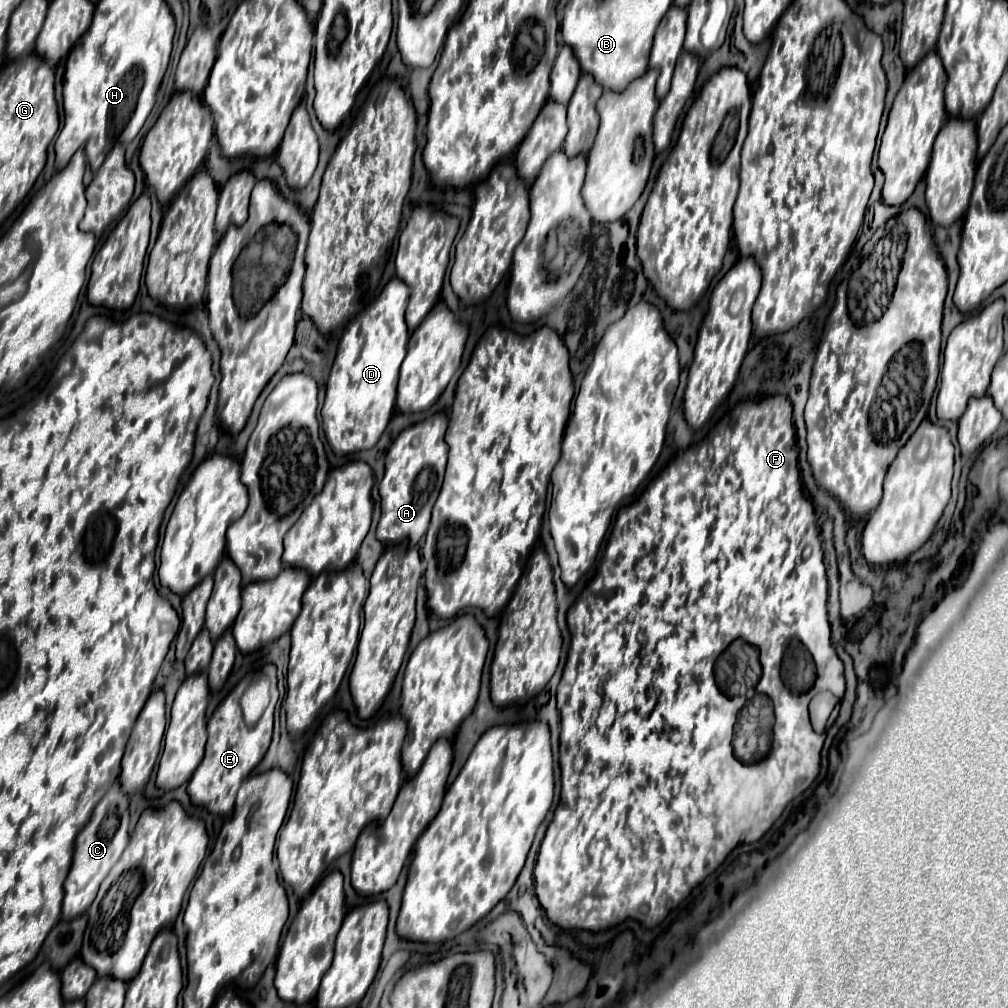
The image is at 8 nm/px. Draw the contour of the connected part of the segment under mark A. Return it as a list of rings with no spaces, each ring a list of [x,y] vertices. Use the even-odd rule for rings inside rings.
[[[436,414],[420,424],[406,428],[388,448],[386,454],[386,474],[380,482],[382,498],[382,518],[378,522],[376,538],[386,544],[400,544],[404,540],[416,546],[428,530],[430,508],[436,502],[442,476],[446,470],[448,446],[444,442],[444,432],[448,426],[446,414]]]

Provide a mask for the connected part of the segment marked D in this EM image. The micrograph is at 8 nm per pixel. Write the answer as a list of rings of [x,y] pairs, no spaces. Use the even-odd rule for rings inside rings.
[[[392,278],[376,302],[360,312],[342,334],[322,408],[322,428],[336,456],[370,450],[394,414],[398,372],[410,338],[404,322],[408,294],[410,288],[400,278]]]

